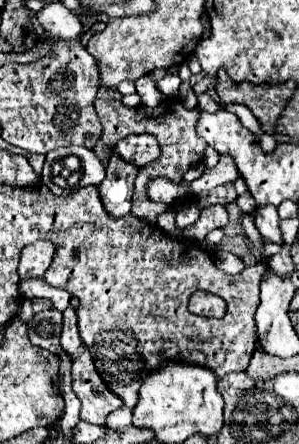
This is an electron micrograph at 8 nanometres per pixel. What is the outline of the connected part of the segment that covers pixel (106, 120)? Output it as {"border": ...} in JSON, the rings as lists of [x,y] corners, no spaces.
{"border":[[[96,99],[94,101],[98,119],[104,127],[102,131],[102,141],[112,147],[114,143],[118,143],[122,137],[130,135],[130,133],[152,133],[158,137],[160,147],[162,147],[162,155],[152,161],[150,165],[144,165],[136,177],[136,193],[134,193],[134,203],[132,203],[132,211],[136,217],[142,217],[150,223],[156,221],[156,217],[160,215],[162,203],[154,203],[146,197],[146,181],[150,181],[150,177],[170,177],[170,181],[178,181],[178,177],[182,177],[182,173],[186,173],[188,169],[192,169],[196,163],[202,161],[204,151],[206,151],[206,141],[202,141],[202,137],[196,135],[194,127],[198,123],[200,117],[200,109],[186,109],[182,101],[164,101],[158,107],[146,107],[146,105],[138,105],[138,107],[126,107],[122,101],[116,99]]]}

